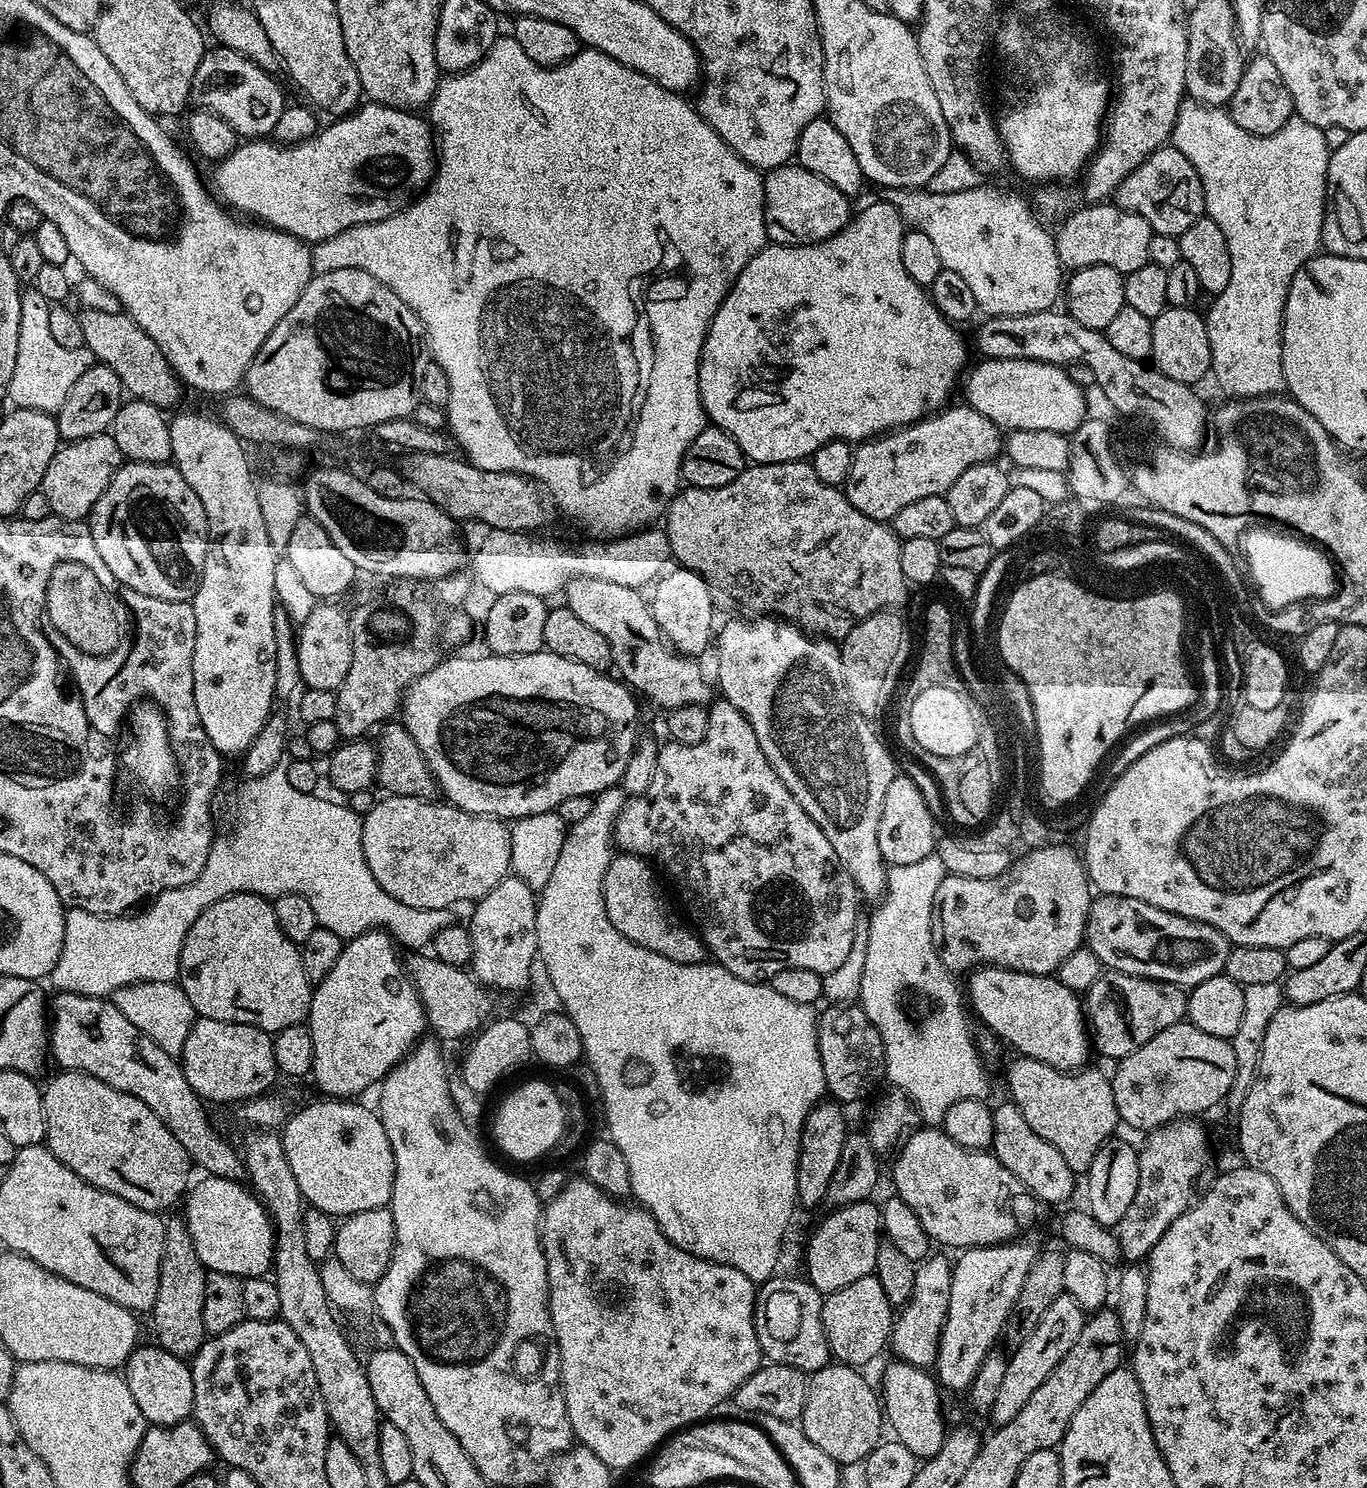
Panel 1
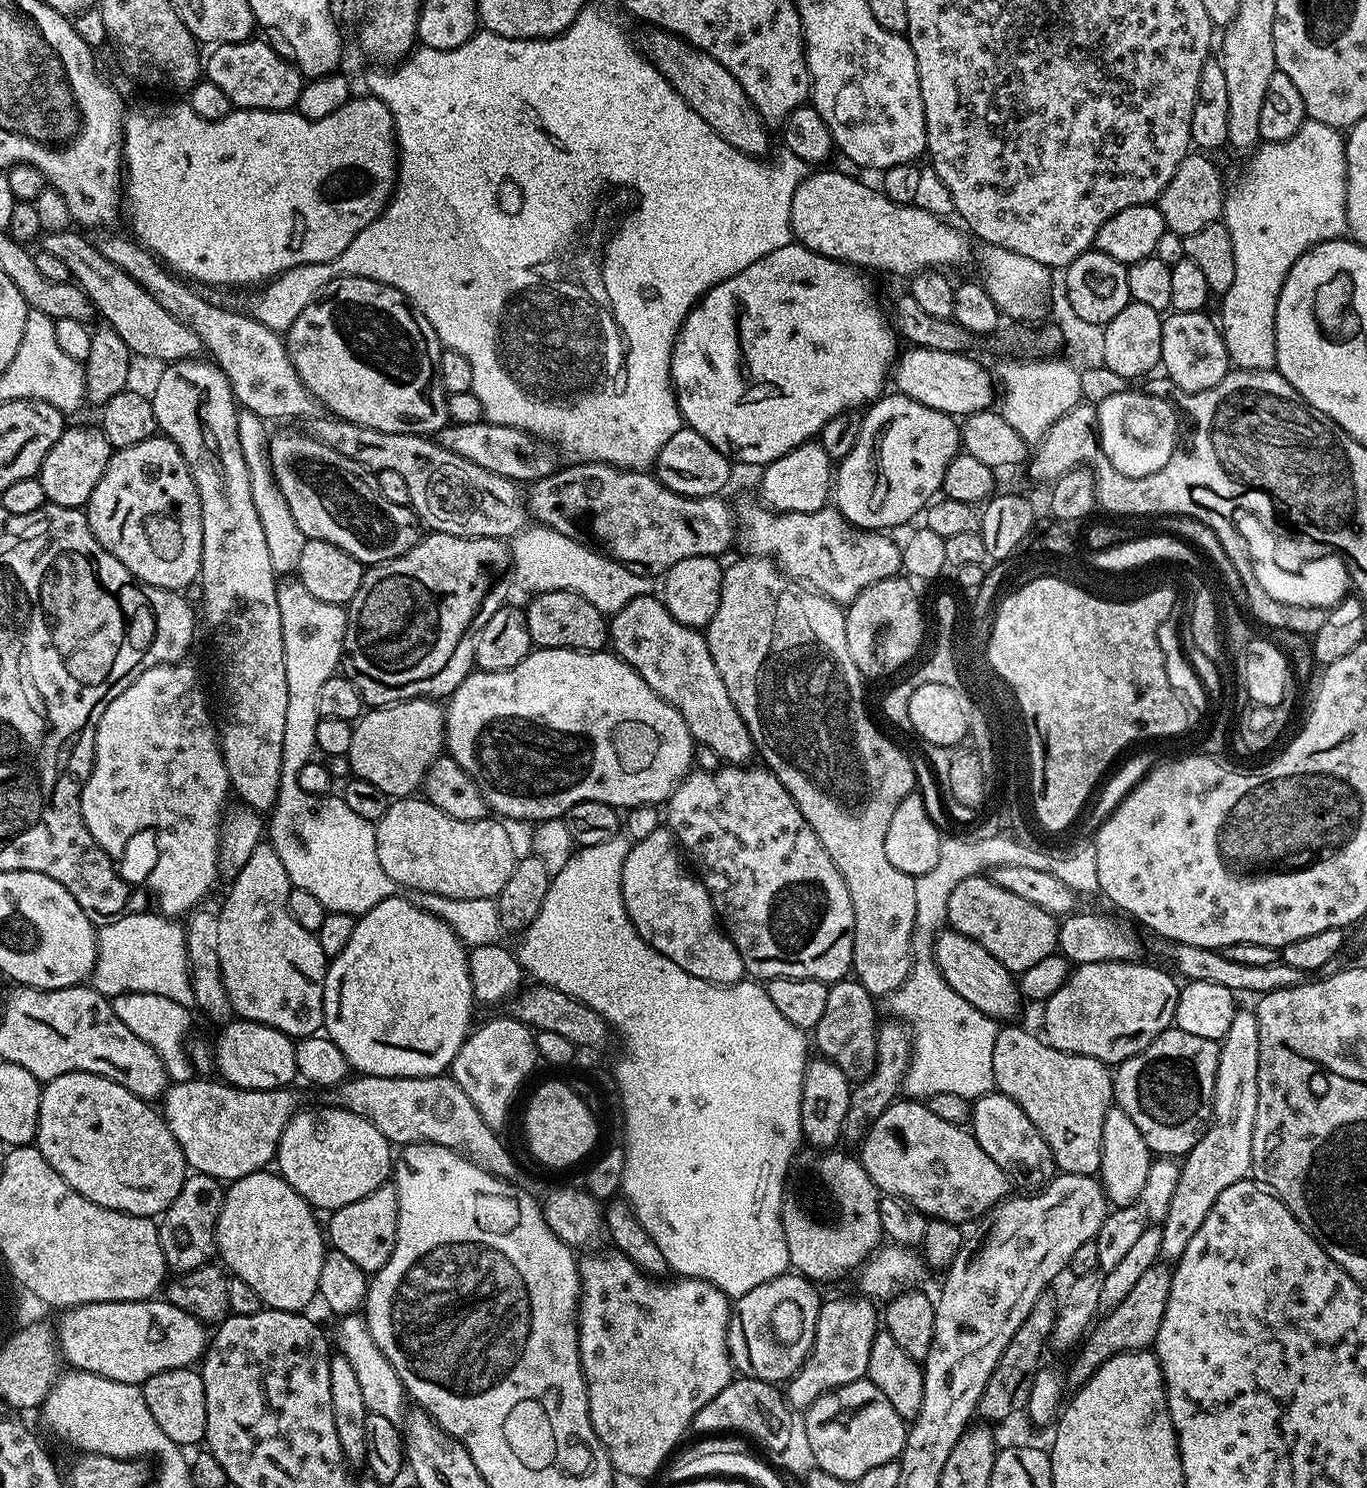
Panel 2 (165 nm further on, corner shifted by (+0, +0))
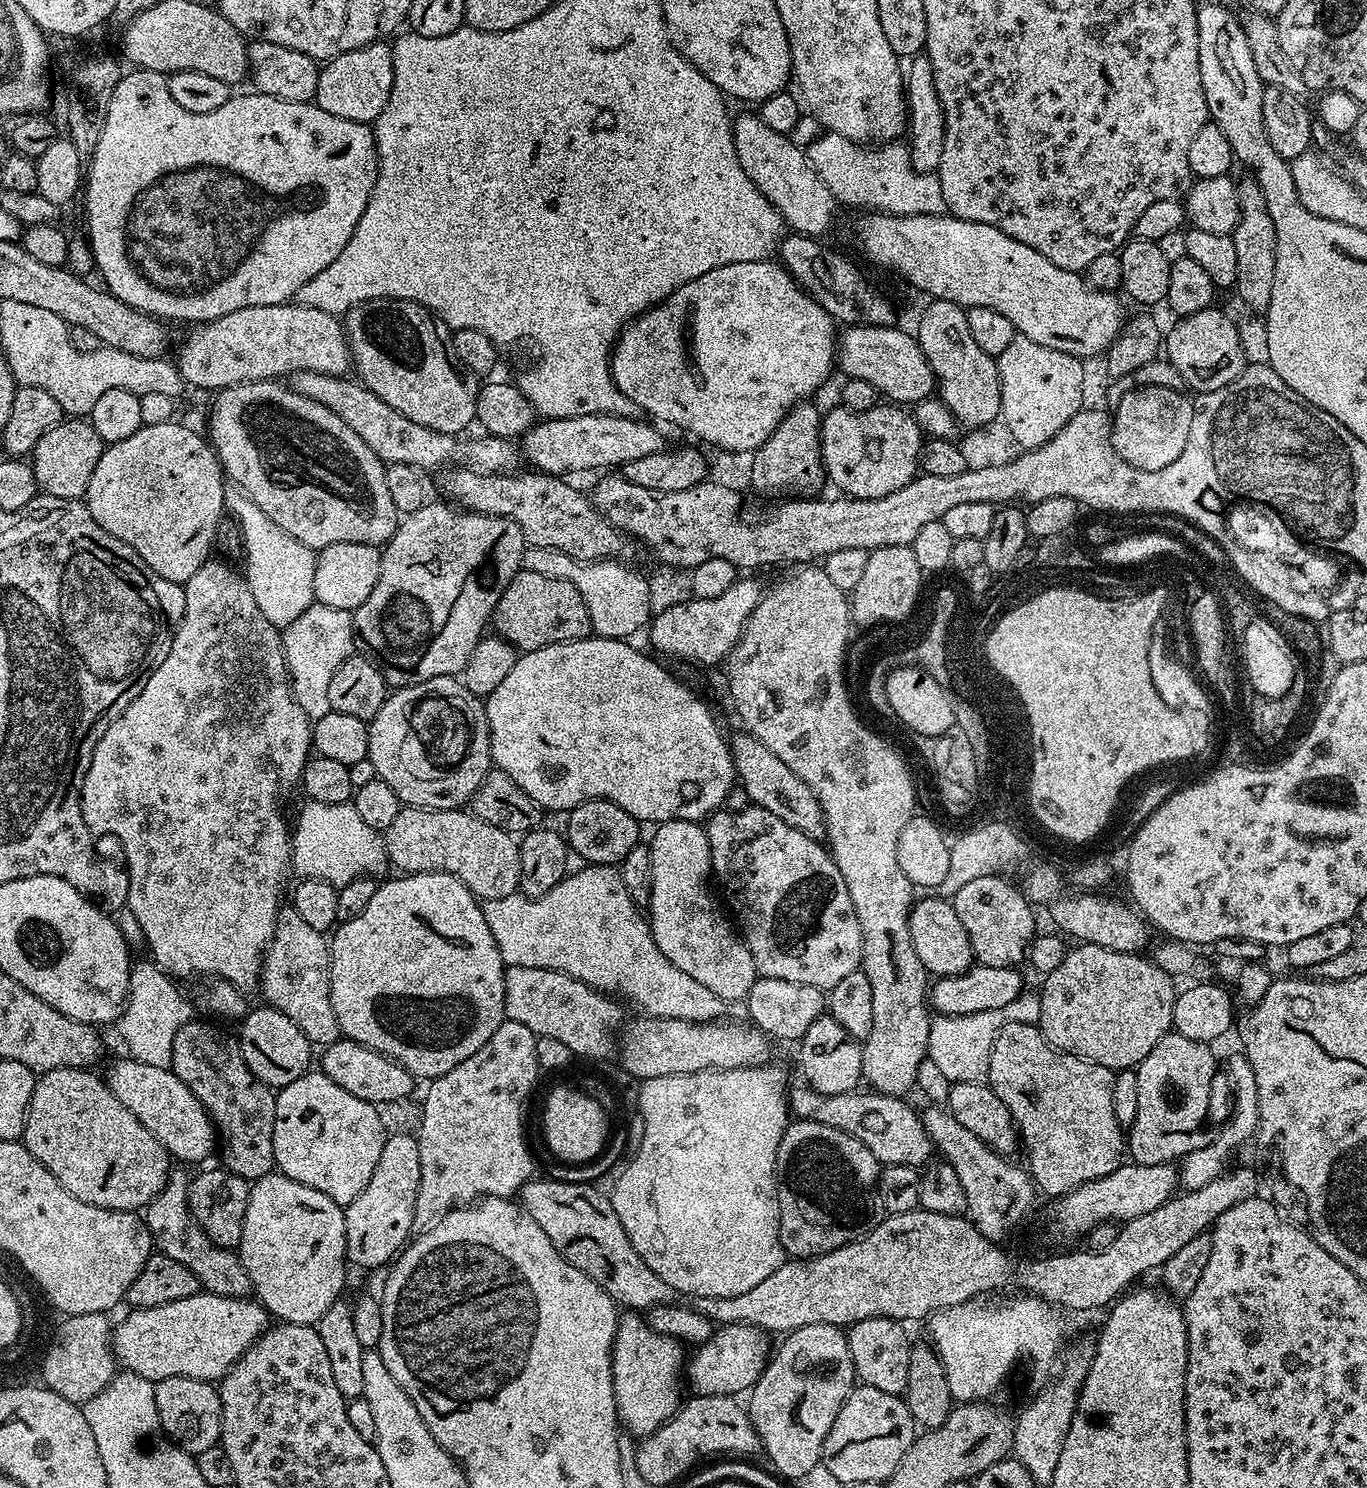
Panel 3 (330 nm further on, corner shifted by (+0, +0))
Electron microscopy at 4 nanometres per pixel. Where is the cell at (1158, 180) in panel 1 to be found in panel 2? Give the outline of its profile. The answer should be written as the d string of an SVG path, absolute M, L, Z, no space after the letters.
M1189 154L1178 166L1174 178L1170 178L1168 185L1162 190L1158 201L1158 207L1164 227L1169 232L1180 237L1198 234L1206 226L1217 223L1221 219L1224 210L1224 194L1226 183L1220 177L1216 164L1204 154Z

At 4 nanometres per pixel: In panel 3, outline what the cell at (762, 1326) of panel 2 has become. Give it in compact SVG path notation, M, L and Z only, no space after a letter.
M722 1324L713 1331L712 1337L705 1344L699 1345L696 1352L691 1353L686 1364L686 1380L692 1383L692 1392L702 1396L730 1396L735 1397L736 1392L747 1393L758 1382L763 1374L764 1368L770 1359L769 1337L761 1329L755 1328L752 1324Z

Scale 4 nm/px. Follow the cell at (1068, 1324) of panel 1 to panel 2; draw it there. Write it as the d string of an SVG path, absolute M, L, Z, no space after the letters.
M1155 1159L1151 1164L1150 1174L1146 1174L1146 1186L1142 1186L1142 1194L1138 1194L1138 1198L1130 1206L1109 1211L1108 1217L1102 1222L1102 1230L1098 1230L1095 1239L1096 1245L1098 1246L1099 1270L1075 1277L1075 1279L1071 1281L1073 1284L1069 1286L1068 1293L1062 1296L1062 1299L1059 1301L1056 1310L1056 1324L1052 1328L1052 1338L1050 1341L1053 1349L1056 1347L1060 1352L1066 1351L1067 1348L1073 1347L1072 1349L1075 1349L1089 1329L1093 1327L1094 1321L1101 1311L1100 1299L1102 1298L1104 1273L1114 1270L1114 1266L1118 1266L1118 1262L1122 1262L1124 1255L1134 1247L1134 1242L1138 1242L1138 1234L1142 1234L1149 1227L1159 1227L1164 1222L1179 1177L1180 1167L1173 1159Z

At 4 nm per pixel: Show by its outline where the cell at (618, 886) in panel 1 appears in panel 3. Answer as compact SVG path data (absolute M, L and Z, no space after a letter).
M671 820L665 824L655 825L650 847L652 850L652 889L650 902L646 905L646 919L652 930L652 937L662 954L678 966L685 974L690 974L694 982L702 982L706 990L711 990L719 1000L743 1001L747 997L750 986L754 986L758 975L754 966L754 958L733 921L726 915L725 909L716 905L712 892L708 889L708 880L713 879L712 859L710 858L710 842L708 833L697 821Z

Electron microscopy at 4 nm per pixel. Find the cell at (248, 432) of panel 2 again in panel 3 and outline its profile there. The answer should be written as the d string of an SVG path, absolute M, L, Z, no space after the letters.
M225 483L224 507L240 530L242 557L244 556L242 575L250 586L250 594L254 594L254 602L258 602L258 610L262 610L265 618L275 628L283 630L315 601L316 552L302 546L298 538L290 538L290 534L286 534L286 530L278 526L278 522L266 518L266 513L258 507L258 502L251 500L234 483Z

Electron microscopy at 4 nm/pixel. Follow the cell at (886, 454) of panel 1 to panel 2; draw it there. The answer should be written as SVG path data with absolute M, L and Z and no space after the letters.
M881 395L863 413L858 442L854 442L854 450L839 461L834 472L834 507L849 524L860 530L892 530L888 528L914 519L919 512L921 515L937 499L944 486L946 466L950 466L962 448L961 425L953 417L930 410L930 406L922 406L922 402L914 402L908 396L888 395Z

